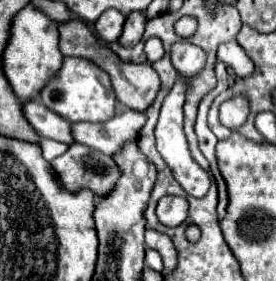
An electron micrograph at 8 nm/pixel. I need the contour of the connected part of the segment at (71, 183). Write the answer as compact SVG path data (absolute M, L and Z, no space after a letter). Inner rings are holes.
M72 143L68 151L56 157L50 165L68 191L78 193L82 189L90 189L96 199L110 195L122 175L112 157L84 147L82 143Z

